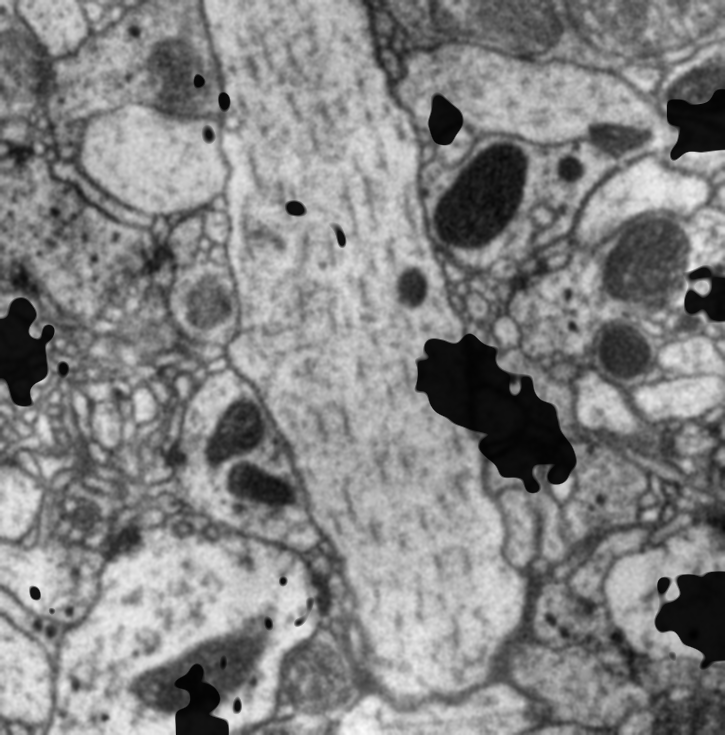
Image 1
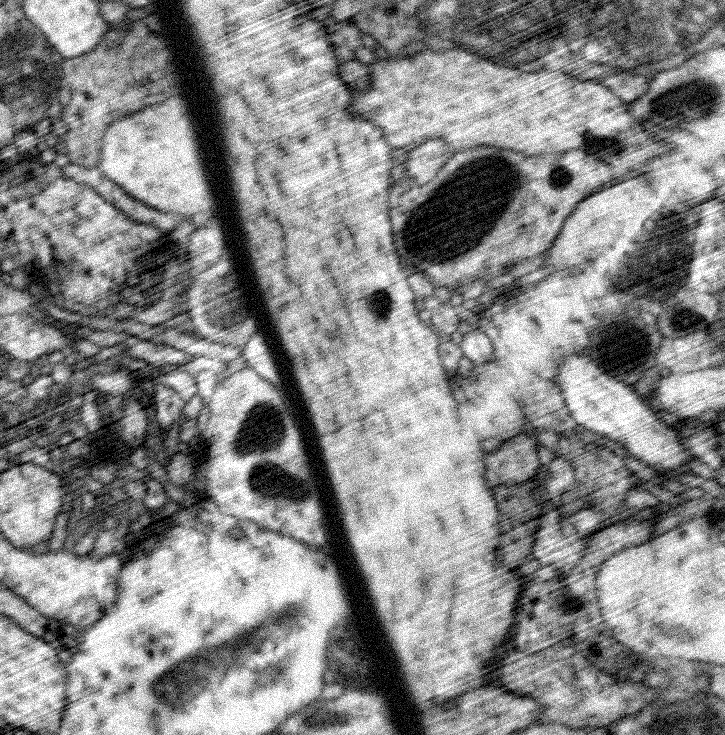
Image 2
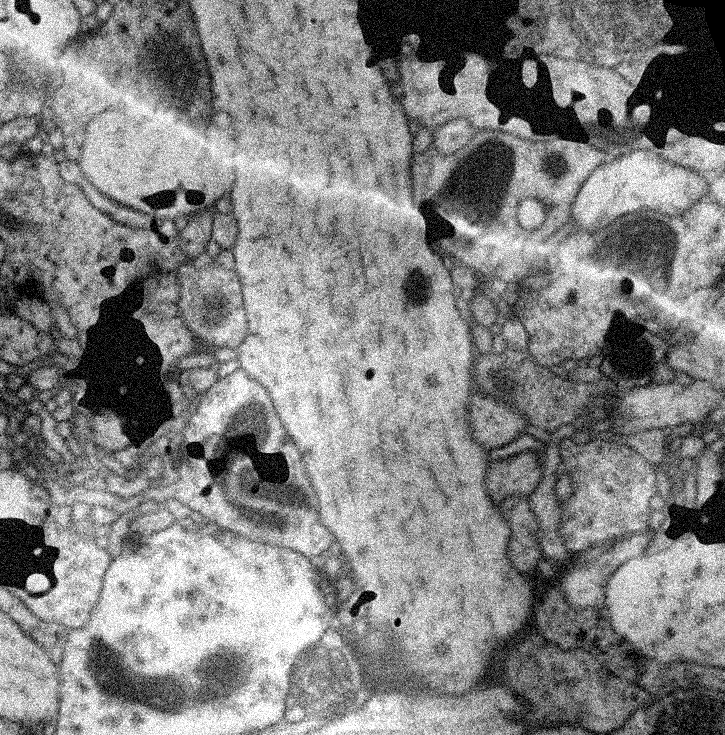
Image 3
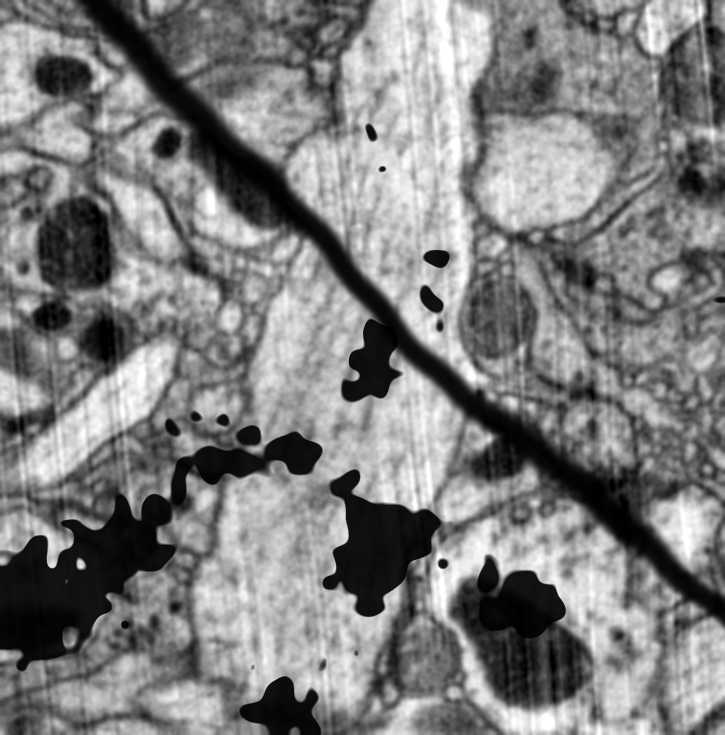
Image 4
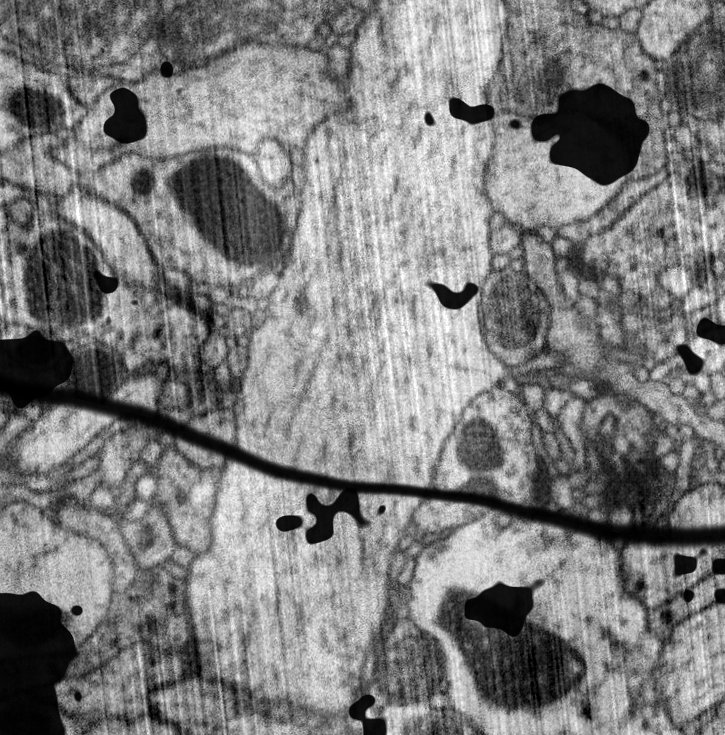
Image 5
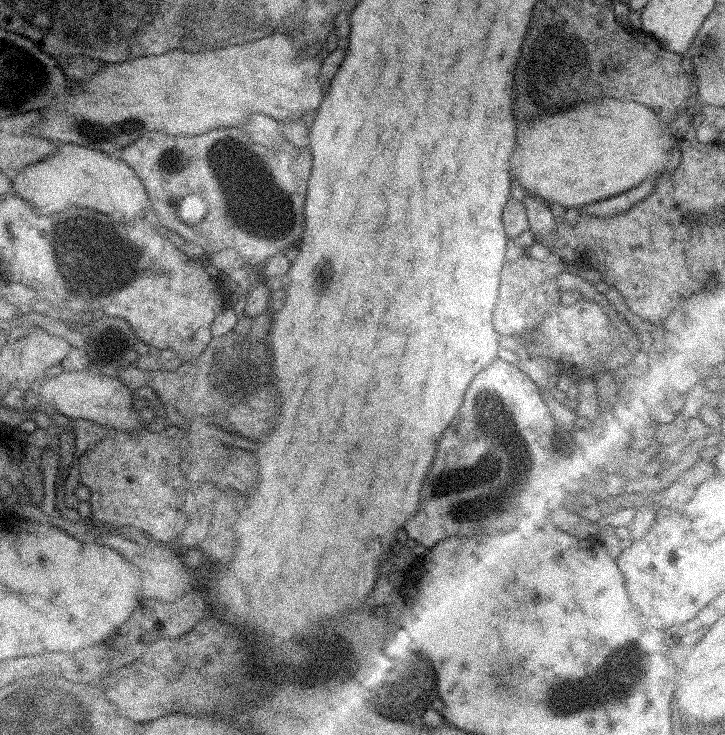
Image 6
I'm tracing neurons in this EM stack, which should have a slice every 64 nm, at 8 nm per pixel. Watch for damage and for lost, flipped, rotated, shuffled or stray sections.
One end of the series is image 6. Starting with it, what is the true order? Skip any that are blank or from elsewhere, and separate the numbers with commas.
6, 3, 1, 2, 5, 4

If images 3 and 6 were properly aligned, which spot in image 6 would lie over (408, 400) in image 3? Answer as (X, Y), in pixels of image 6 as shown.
(331, 389)

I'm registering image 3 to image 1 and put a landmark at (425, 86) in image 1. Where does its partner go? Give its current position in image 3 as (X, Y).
(416, 82)

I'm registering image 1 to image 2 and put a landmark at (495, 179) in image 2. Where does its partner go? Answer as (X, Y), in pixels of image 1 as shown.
(514, 168)

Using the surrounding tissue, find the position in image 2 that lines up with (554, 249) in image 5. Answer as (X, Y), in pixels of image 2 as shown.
(191, 236)

